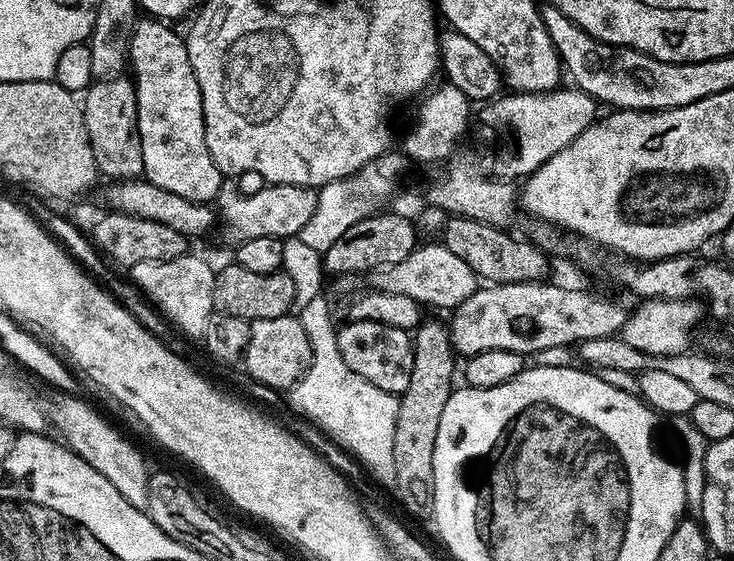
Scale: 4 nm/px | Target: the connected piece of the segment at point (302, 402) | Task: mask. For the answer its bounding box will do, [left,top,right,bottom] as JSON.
[287,295,400,485]

